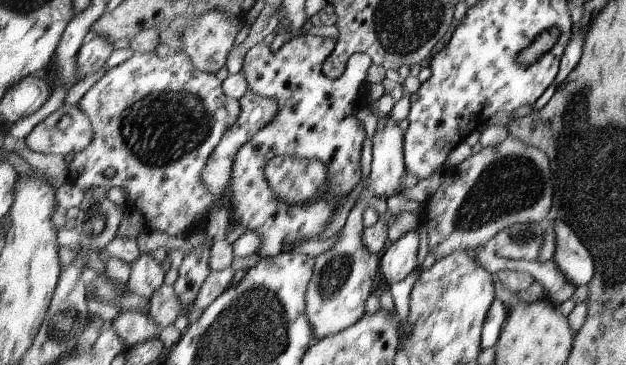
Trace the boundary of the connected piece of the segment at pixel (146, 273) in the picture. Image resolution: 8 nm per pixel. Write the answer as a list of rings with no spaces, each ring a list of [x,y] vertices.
[[[142,253],[141,258],[133,263],[130,291],[144,297],[152,297],[166,281],[166,269],[160,265],[159,258],[152,253]]]

